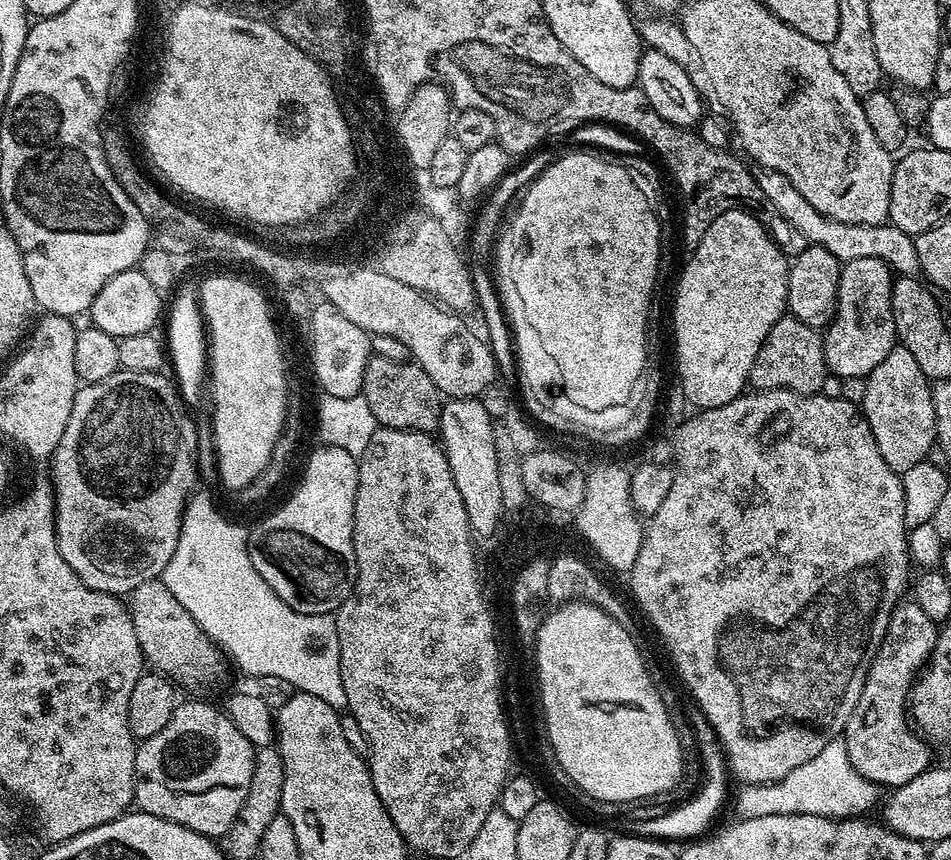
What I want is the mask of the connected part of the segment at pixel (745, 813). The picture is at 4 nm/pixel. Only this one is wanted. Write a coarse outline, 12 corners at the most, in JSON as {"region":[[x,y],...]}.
{"region":[[843,739],[772,784],[736,796],[742,820],[766,814],[850,818],[881,789]]}

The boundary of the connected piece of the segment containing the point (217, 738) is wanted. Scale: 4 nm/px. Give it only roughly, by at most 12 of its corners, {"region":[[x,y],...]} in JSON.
{"region":[[177,703],[137,747],[134,804],[223,838],[256,748],[226,712]]}

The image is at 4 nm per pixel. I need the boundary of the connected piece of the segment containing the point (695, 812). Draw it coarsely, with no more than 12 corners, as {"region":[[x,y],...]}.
{"region":[[685,705],[703,777],[684,804],[629,819],[644,839],[703,835],[728,792],[727,757],[709,720]]}

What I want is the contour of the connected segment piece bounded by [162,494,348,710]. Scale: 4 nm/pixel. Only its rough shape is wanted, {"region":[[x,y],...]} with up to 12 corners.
{"region":[[196,494],[162,579],[244,676],[347,709],[335,615],[296,612]]}

